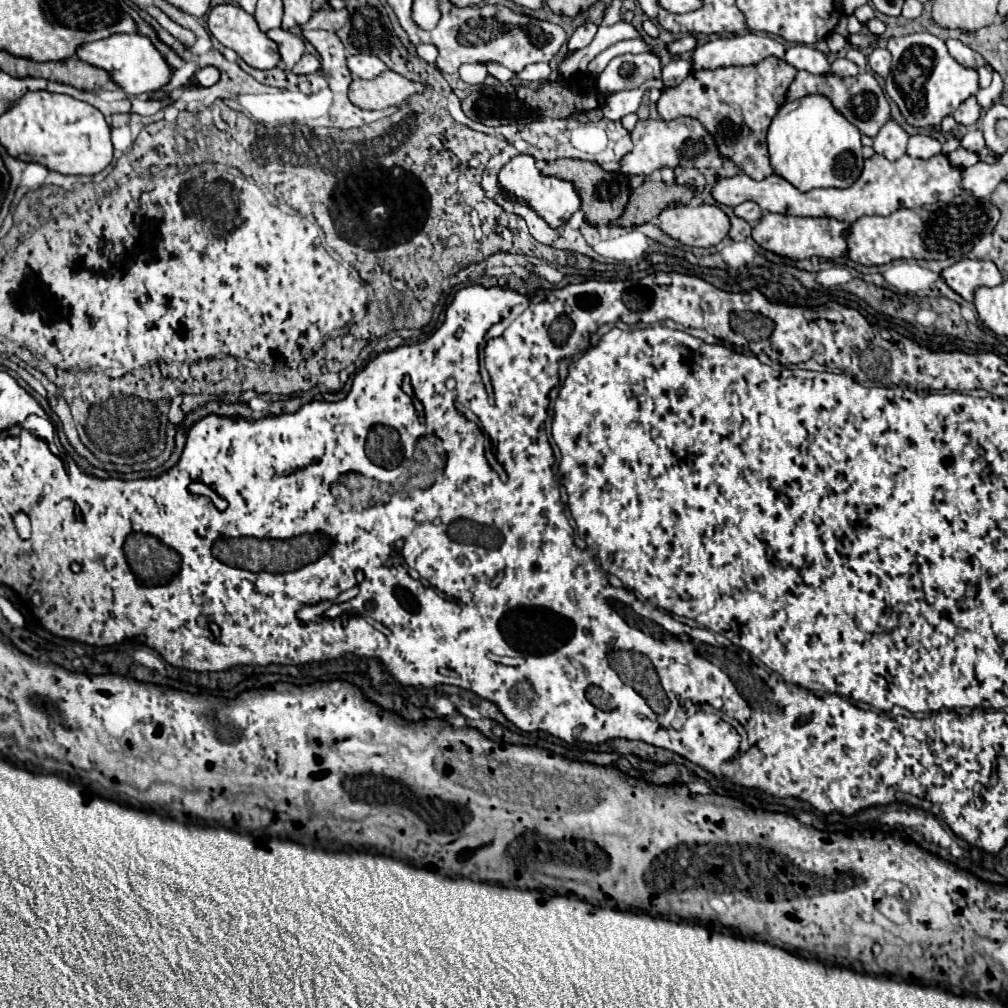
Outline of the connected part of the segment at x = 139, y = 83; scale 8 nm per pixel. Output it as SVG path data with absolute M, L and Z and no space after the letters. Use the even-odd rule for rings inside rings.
M118 34L118 36L108 36L106 40L82 44L76 52L76 58L80 58L82 62L86 62L90 66L106 70L110 74L110 78L128 96L140 96L146 92L156 92L172 76L172 70L166 64L166 60L160 56L160 52L152 46L152 42L146 36L140 36L140 34Z

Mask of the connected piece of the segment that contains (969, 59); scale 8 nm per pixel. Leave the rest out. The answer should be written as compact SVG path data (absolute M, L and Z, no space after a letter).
M948 40L946 46L948 46L950 56L952 56L954 60L958 60L958 64L962 64L962 66L966 66L966 68L976 68L974 52L972 52L966 44L962 44L960 40Z

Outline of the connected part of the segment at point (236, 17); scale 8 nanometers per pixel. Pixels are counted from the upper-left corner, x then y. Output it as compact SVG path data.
M226 2L226 4L214 6L208 14L208 30L220 44L224 44L226 48L232 48L252 68L268 70L268 68L274 68L280 60L276 44L264 32L260 32L256 20L248 12L244 12L238 4Z

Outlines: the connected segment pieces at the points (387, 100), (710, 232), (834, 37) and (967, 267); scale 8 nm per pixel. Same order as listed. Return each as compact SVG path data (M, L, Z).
M386 70L374 80L352 80L348 88L348 98L354 106L362 110L384 110L396 104L402 104L414 94L424 92L422 82L410 82L408 78Z
M688 204L662 210L658 226L666 236L700 248L716 246L730 230L728 216L716 204Z
M834 32L828 36L826 42L830 51L834 53L837 53L840 50L844 49L848 44L847 38Z
M962 258L960 262L944 268L940 272L942 280L964 300L974 300L974 290L978 286L998 286L1004 282L996 264L990 260L970 260Z

